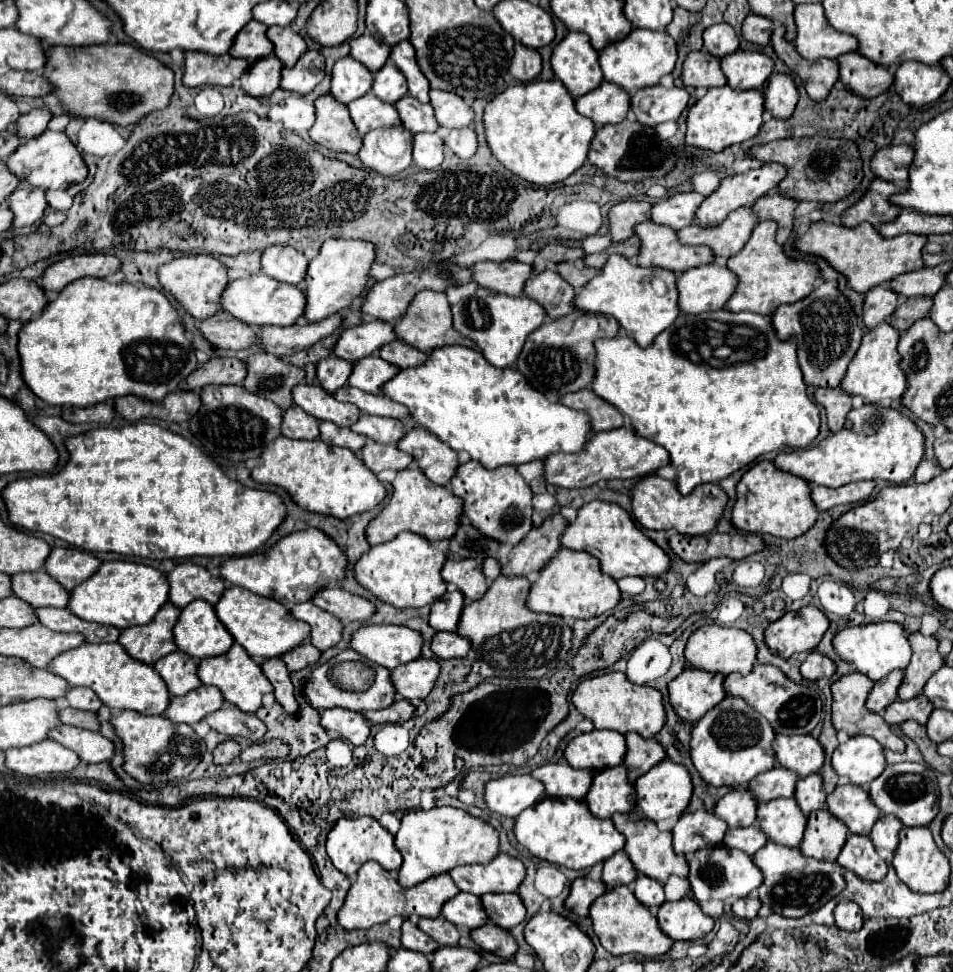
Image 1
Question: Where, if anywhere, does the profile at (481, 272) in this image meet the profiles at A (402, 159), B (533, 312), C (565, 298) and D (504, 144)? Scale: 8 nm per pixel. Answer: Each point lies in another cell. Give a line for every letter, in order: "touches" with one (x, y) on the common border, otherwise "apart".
A: apart
B: touches (501, 292)
C: touches (525, 283)
D: apart

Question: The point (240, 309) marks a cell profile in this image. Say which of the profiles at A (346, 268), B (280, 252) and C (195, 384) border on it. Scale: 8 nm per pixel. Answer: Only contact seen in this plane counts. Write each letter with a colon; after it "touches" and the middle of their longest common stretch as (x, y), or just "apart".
A: touches (306, 302)
B: touches (280, 280)
C: apart

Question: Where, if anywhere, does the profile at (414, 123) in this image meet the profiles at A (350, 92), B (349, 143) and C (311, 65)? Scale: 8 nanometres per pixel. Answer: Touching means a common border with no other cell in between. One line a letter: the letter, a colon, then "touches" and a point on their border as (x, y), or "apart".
A: apart
B: apart
C: apart

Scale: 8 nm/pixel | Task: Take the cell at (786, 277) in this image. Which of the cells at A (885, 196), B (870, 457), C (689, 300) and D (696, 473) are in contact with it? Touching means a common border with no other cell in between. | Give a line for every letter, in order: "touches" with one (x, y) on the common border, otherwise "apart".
A: apart
B: apart
C: touches (736, 285)
D: touches (749, 311)

